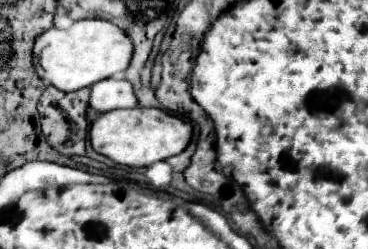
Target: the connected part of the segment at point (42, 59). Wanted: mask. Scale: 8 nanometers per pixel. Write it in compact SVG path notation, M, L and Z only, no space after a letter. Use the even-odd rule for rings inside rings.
M78 20L68 30L50 28L36 36L32 48L32 66L44 82L62 92L74 92L100 82L100 78L110 78L124 72L132 52L132 40L118 26L106 20Z

